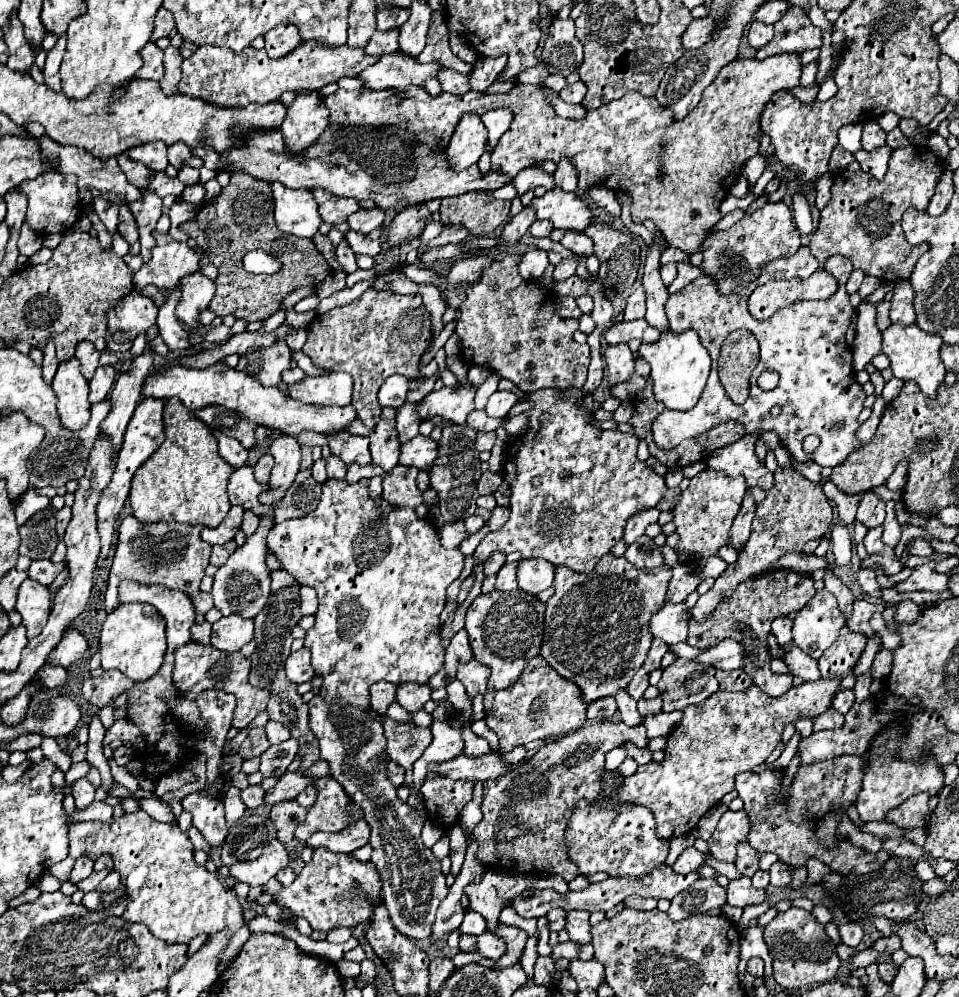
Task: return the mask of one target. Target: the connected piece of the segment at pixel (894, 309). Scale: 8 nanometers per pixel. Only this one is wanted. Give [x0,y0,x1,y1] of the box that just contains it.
[890,280,916,324]

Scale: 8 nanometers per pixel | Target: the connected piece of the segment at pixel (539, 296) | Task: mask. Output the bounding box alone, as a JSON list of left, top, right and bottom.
[456,254,590,392]

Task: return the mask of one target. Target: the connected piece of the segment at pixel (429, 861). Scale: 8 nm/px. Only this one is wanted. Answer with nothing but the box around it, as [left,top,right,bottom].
[308,696,448,938]

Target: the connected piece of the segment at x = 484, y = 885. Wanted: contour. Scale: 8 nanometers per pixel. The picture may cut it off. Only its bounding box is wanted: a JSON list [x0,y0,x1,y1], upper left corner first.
[464,870,568,932]

